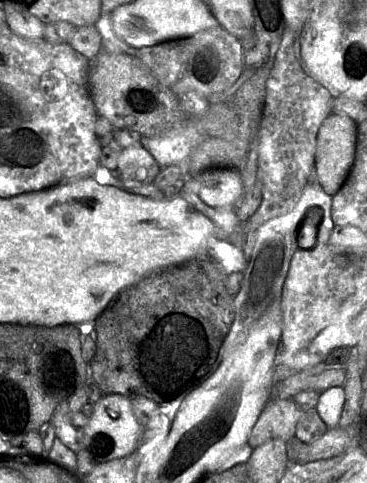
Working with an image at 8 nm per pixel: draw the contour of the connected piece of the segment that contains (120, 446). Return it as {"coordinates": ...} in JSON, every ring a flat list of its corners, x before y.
{"coordinates":[[104,394,94,405,85,428,85,449,96,463,121,459,136,452,143,427,136,419,130,399,119,394]]}

